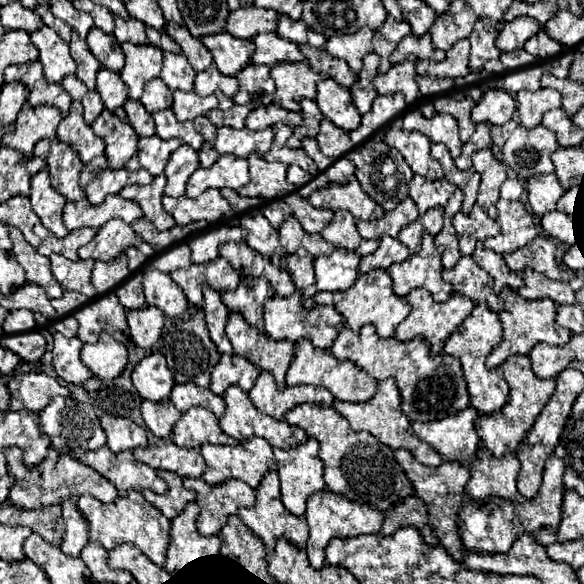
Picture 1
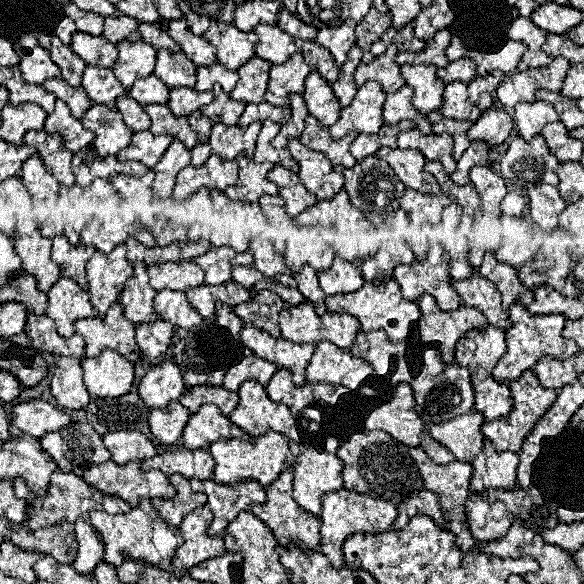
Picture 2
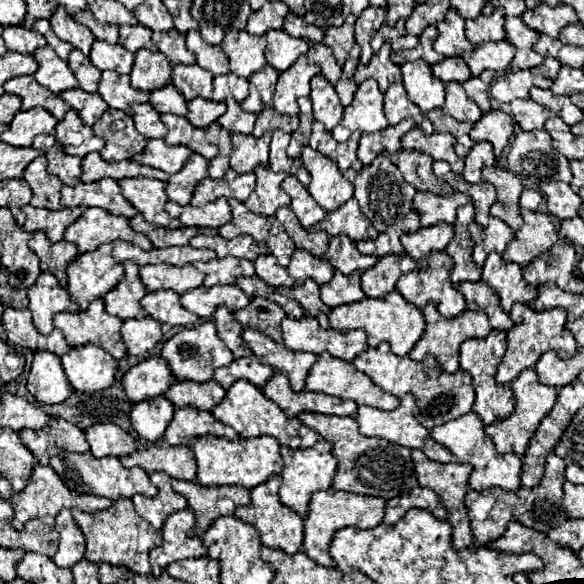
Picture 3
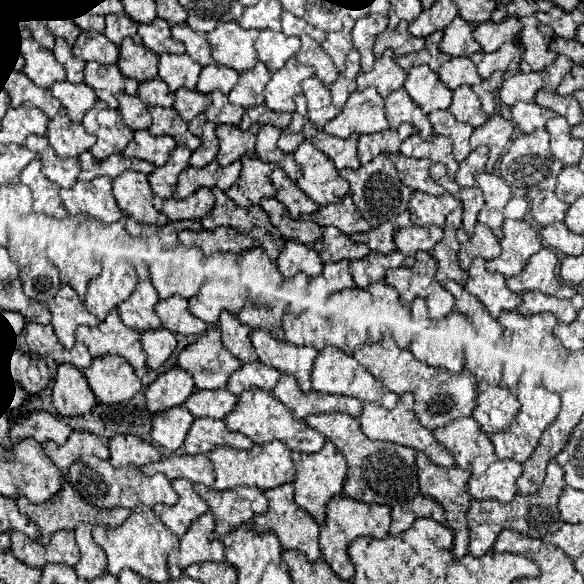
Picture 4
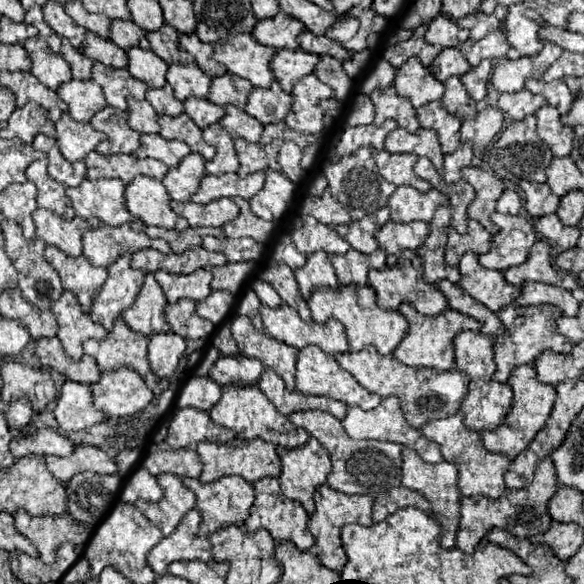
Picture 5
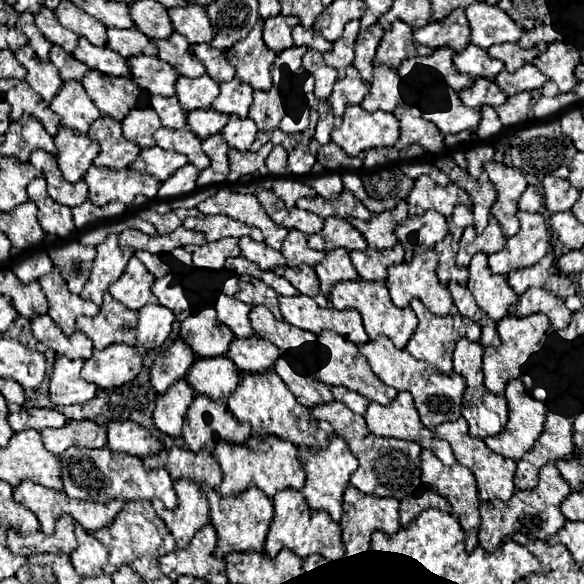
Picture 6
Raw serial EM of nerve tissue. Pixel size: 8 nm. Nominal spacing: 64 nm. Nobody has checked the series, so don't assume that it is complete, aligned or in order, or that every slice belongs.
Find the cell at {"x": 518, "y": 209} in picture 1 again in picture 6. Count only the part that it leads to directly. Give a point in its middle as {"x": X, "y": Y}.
{"x": 531, "y": 244}

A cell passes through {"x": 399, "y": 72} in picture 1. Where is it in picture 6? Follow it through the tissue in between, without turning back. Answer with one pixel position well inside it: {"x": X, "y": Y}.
{"x": 388, "y": 90}

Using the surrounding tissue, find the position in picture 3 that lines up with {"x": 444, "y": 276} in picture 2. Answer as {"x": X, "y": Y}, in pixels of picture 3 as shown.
{"x": 445, "y": 279}

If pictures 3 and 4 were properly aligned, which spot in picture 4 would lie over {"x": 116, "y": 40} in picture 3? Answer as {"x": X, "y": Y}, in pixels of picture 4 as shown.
{"x": 101, "y": 30}

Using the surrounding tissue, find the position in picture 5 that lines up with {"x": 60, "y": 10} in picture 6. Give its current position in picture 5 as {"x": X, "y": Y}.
{"x": 69, "y": 6}

